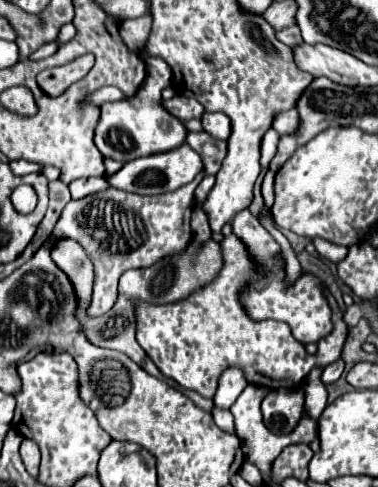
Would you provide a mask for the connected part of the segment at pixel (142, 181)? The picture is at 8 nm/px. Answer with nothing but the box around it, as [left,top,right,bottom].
[108,143,204,195]

